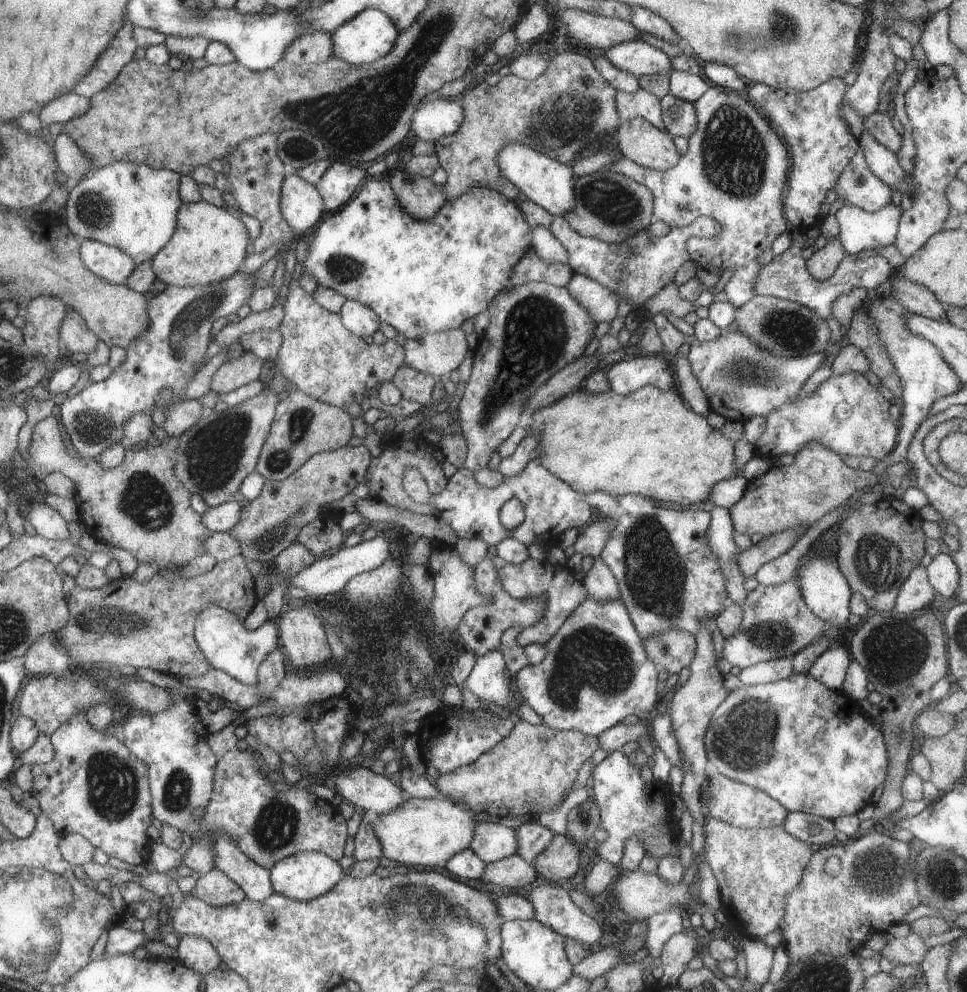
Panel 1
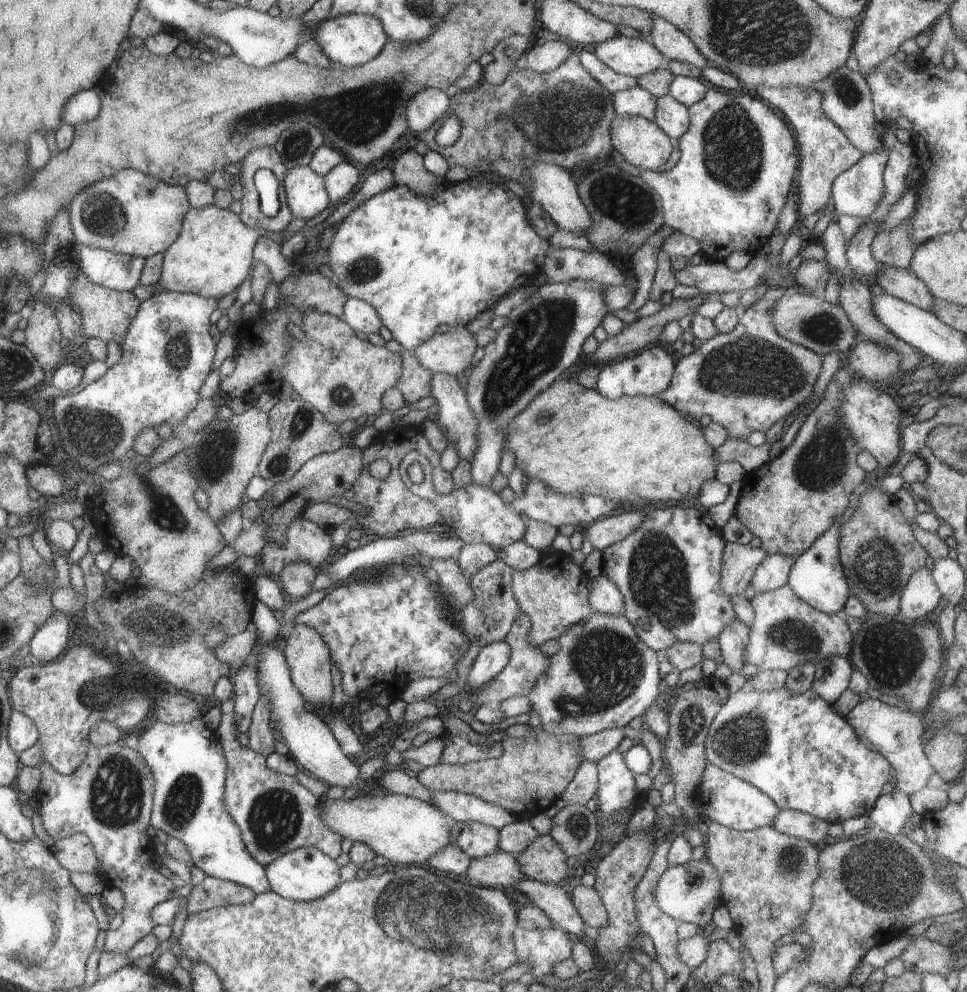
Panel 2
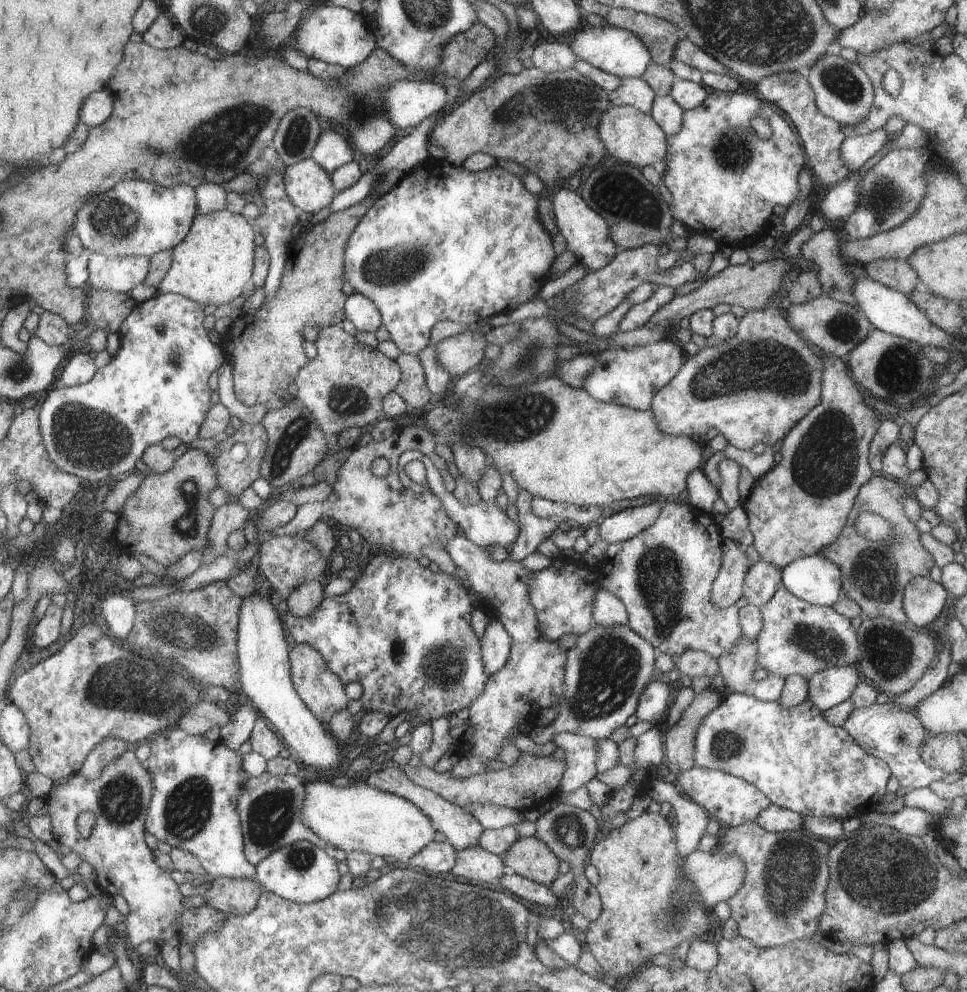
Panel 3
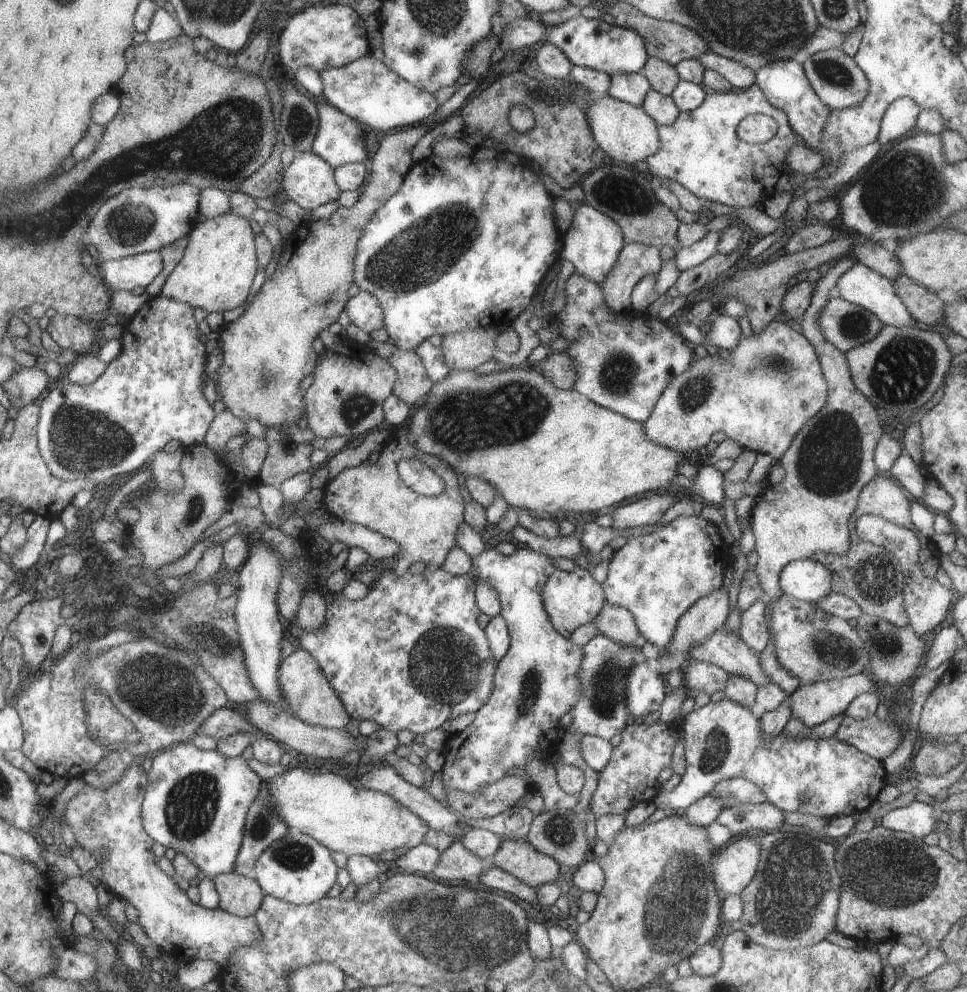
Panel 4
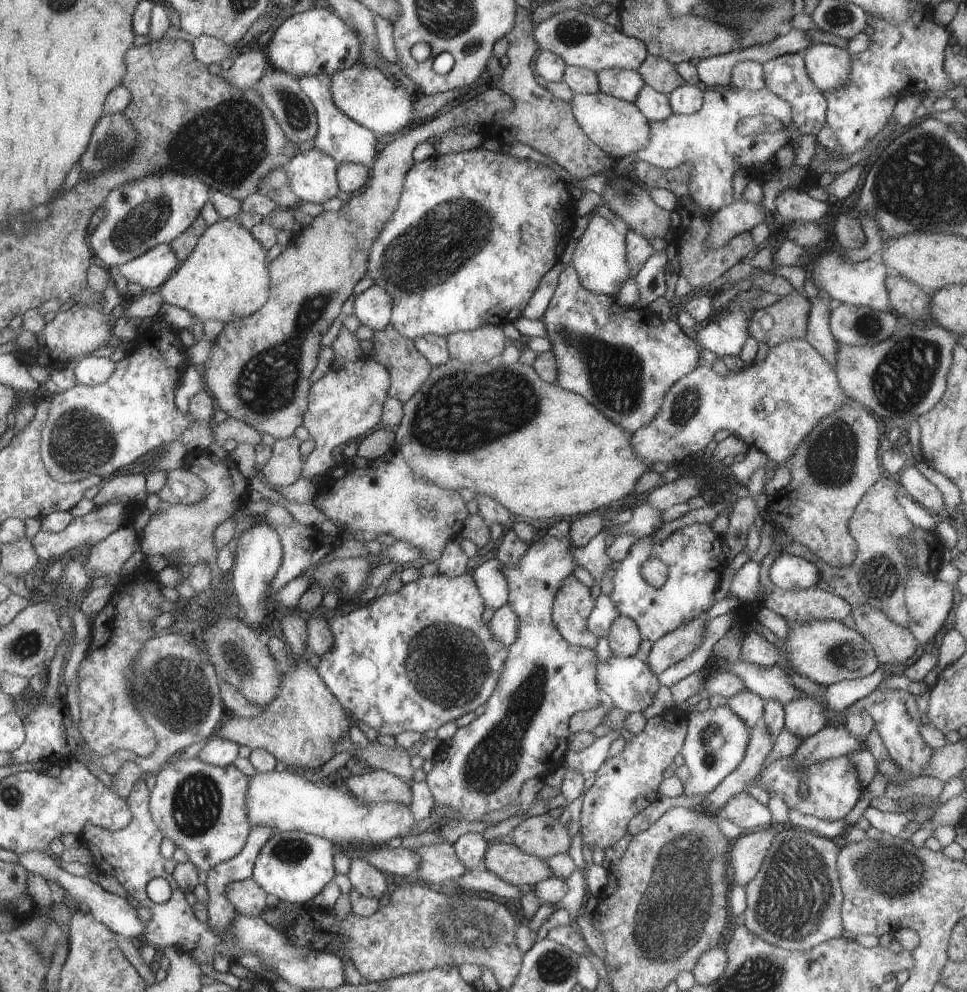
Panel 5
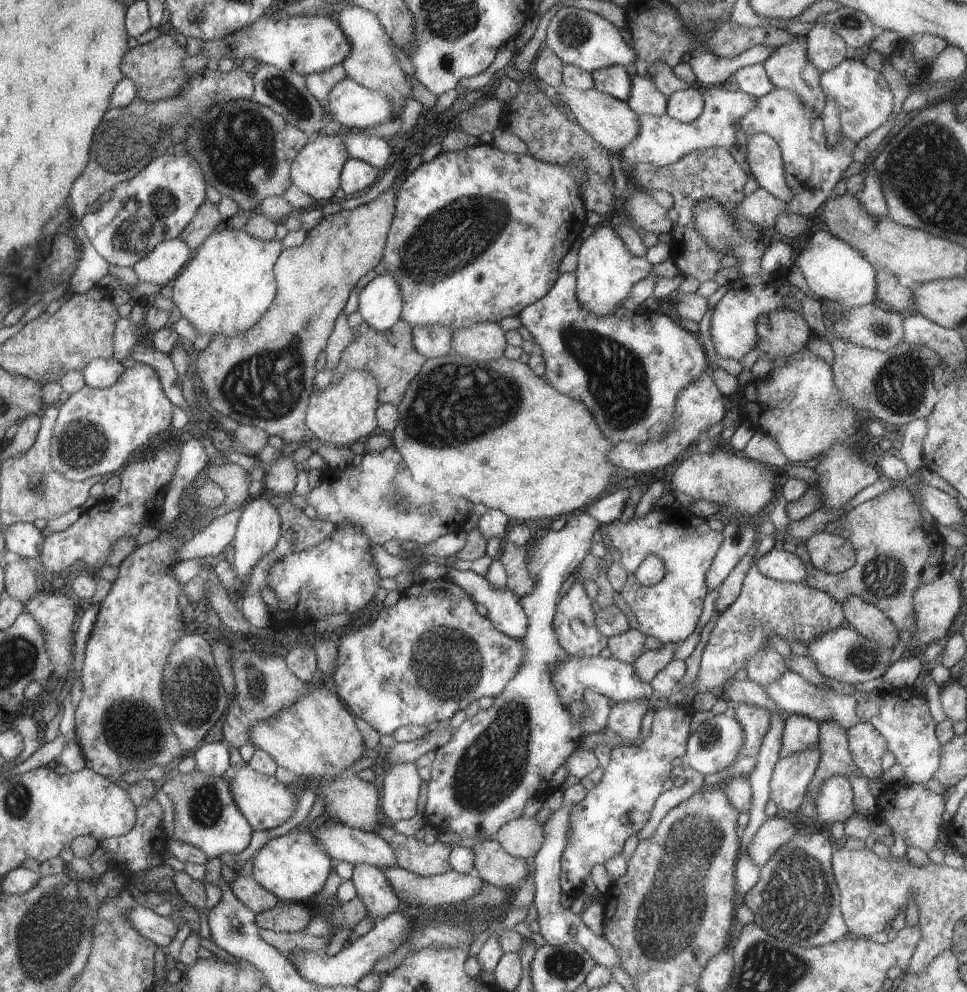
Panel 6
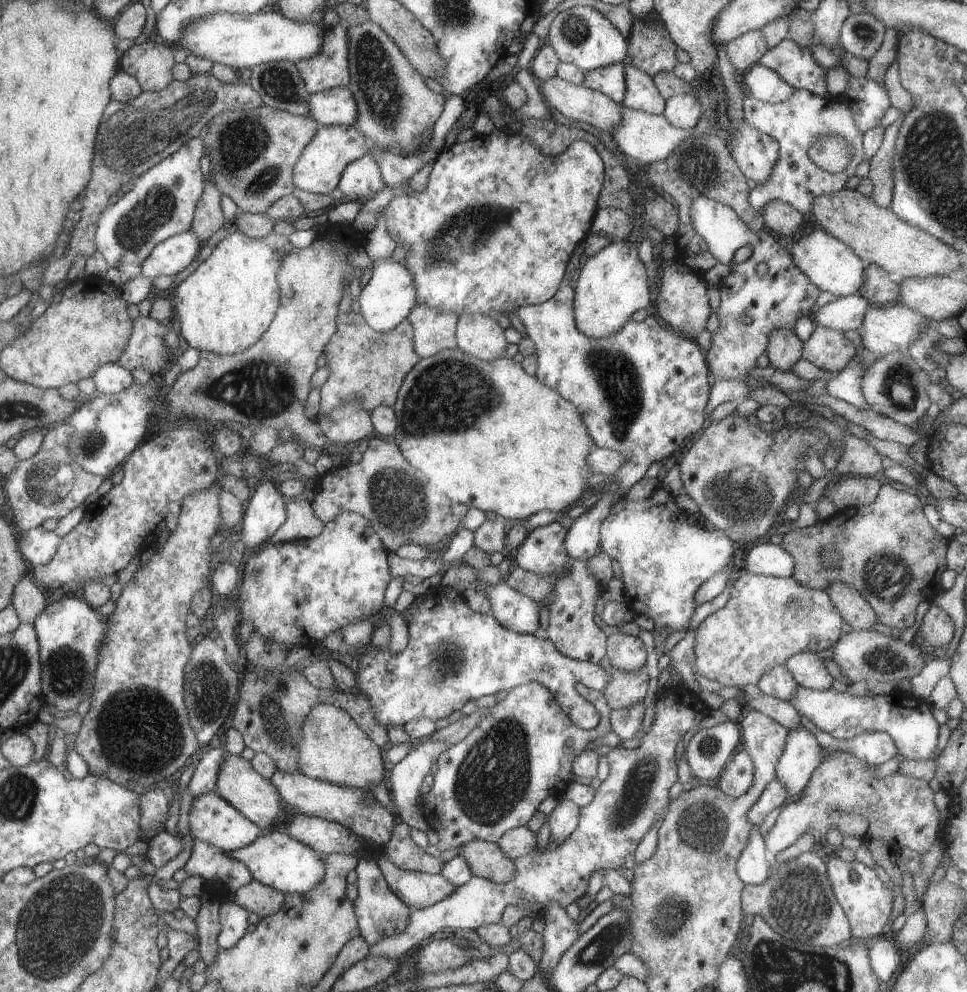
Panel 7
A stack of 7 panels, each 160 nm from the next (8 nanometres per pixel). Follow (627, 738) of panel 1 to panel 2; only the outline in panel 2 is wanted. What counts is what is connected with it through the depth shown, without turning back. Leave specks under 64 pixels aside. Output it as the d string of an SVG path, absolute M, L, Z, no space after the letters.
M623 728L606 729L581 738L579 757L582 762L594 763L602 760L609 752L618 749L624 740Z

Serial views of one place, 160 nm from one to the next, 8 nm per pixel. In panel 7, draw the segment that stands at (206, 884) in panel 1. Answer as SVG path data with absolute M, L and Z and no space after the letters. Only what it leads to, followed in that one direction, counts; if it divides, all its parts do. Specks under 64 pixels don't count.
M253 880L235 892L235 903L264 918L281 910L285 904L285 893Z

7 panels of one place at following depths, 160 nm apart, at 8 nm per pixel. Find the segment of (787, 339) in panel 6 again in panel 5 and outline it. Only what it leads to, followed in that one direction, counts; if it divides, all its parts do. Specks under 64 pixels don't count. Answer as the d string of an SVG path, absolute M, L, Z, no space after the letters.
M794 290L771 306L753 312L750 335L770 348L786 339L800 340L806 336L811 300Z

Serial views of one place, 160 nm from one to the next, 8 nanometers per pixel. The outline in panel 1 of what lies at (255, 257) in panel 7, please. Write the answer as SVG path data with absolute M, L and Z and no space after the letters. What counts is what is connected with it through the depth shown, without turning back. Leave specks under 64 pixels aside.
M202 200L197 203L182 203L177 215L177 230L170 242L152 259L158 278L170 287L209 287L222 283L240 270L248 252L248 230L238 216L232 216L224 207L212 206Z

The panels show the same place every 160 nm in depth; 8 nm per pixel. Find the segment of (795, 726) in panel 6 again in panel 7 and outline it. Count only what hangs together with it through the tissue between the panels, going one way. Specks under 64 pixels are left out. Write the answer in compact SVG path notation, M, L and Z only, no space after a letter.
M804 726L789 731L789 738L776 770L776 778L795 799L808 786L813 772L825 759L823 748Z

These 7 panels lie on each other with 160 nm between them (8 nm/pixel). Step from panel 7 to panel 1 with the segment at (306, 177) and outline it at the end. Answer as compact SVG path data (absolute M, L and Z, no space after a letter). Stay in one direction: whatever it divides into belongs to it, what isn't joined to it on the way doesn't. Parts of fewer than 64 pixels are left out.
M298 173L285 178L281 187L281 212L297 237L316 226L324 214L325 199L317 185Z

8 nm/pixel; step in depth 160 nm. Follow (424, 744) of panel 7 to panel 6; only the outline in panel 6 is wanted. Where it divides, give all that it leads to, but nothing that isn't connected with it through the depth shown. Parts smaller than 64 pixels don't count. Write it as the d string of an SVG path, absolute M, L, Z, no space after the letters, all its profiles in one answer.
M415 763L386 768L381 805L385 810L388 824L400 819L412 818L417 813L416 806L418 806L422 781Z

